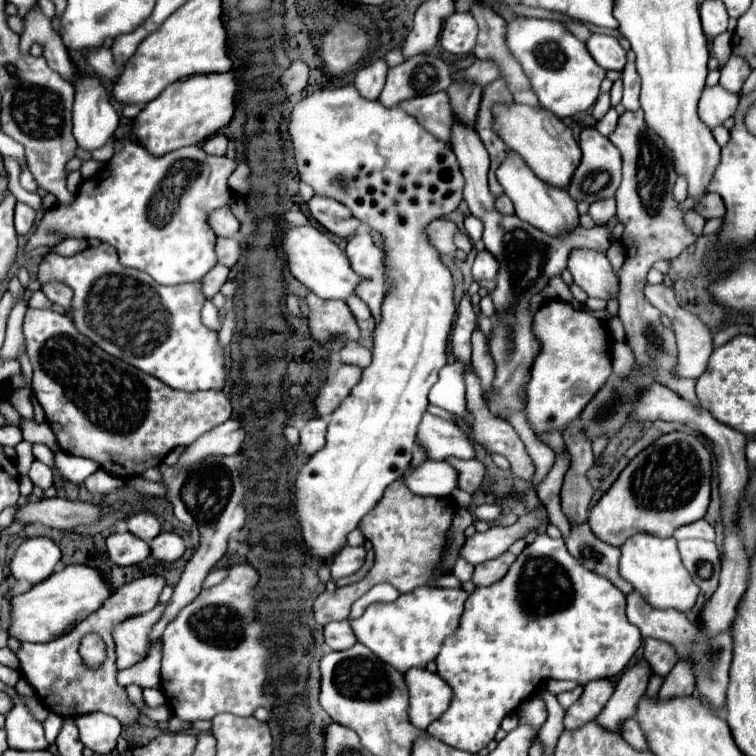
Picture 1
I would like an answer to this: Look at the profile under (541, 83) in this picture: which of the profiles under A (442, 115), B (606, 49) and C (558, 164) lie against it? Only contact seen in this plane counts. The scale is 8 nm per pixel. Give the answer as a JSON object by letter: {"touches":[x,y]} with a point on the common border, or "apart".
{"A":"apart","B":{"touches":[592,58]},"C":{"touches":[552,112]}}

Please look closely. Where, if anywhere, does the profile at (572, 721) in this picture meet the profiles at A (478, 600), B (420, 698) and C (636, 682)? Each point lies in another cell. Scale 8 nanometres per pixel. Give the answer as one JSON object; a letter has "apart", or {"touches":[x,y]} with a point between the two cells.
{"A":{"touches":[597,680]},"B":"apart","C":{"touches":[606,702]}}

